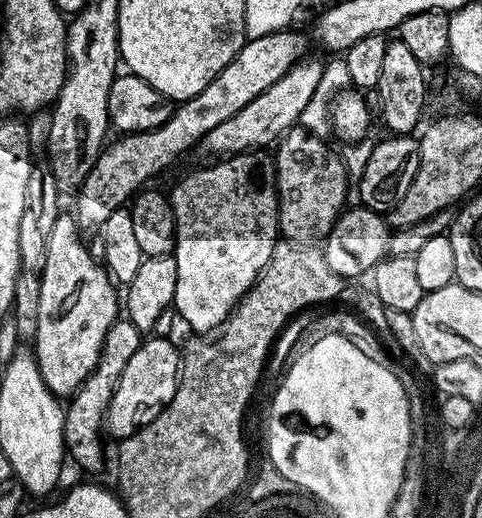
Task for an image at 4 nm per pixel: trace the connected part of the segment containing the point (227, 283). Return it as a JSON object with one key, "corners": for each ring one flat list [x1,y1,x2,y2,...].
{"corners":[[259,148,211,162,214,162,211,166,202,166,184,175,168,194,174,213,172,257,176,260,176,296,173,309,194,332,214,332,221,327,234,313,238,301,258,281,258,273,270,263,274,247,280,241,275,159]]}

